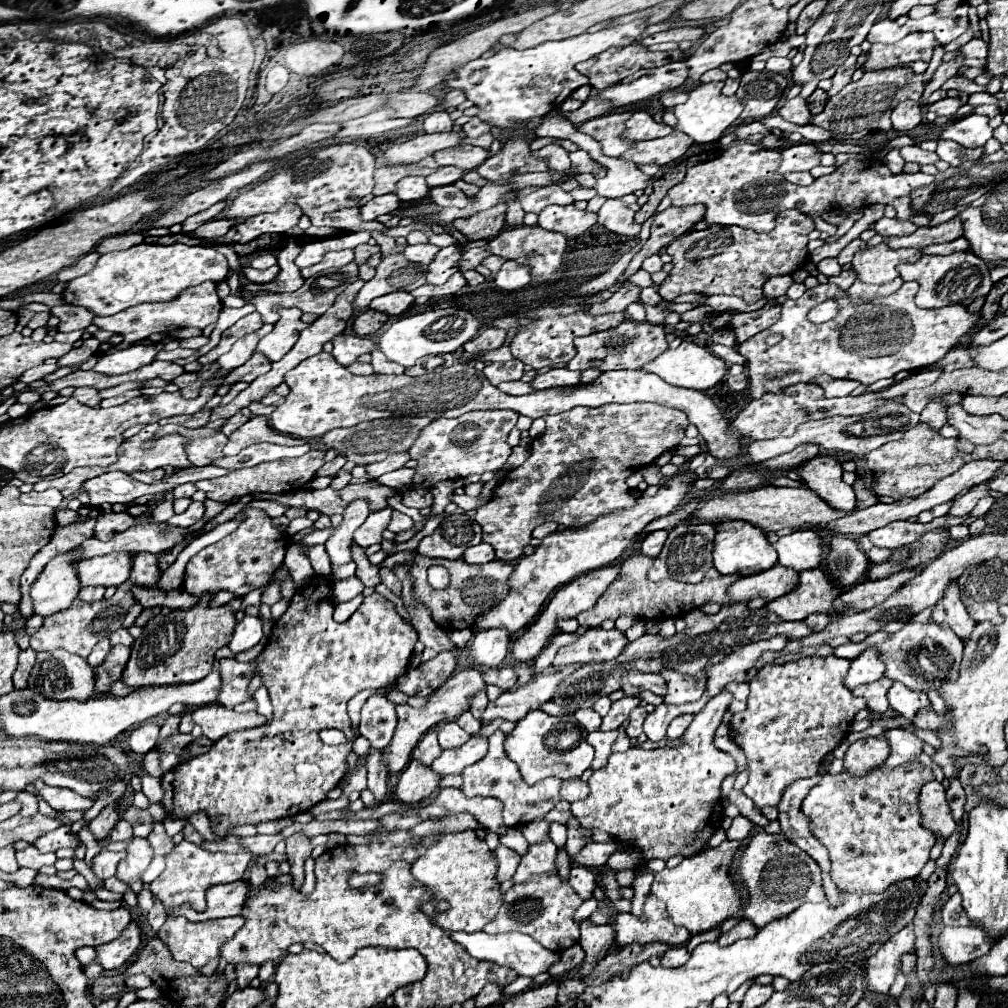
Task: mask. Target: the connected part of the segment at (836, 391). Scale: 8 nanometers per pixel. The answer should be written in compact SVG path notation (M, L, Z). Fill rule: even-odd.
M819 375L811 383L823 387L825 397L843 397L859 387L859 383L855 383L855 381L837 381L837 379L829 379L829 375Z

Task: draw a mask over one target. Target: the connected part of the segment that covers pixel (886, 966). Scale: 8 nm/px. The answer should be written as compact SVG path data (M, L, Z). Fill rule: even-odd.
M907 925L903 931L893 935L875 955L867 959L867 979L871 993L887 995L897 973L901 971L901 959L905 953L915 951L915 931Z

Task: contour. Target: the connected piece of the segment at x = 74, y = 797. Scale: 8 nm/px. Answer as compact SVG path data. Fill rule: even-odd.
M37 779L37 783L33 783L35 789L39 791L39 795L55 809L55 811L87 811L93 805L93 799L83 797L71 789L57 789L57 787L49 787L45 785L41 779Z

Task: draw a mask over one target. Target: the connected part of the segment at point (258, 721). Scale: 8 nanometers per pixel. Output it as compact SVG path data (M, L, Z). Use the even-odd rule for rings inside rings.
M213 703L213 705L205 705L205 707L195 709L193 711L193 723L201 727L205 737L209 737L211 741L217 741L223 735L233 733L233 731L259 727L259 725L267 723L267 719L263 715L259 715L257 711L237 713L237 711L225 709L219 703Z

